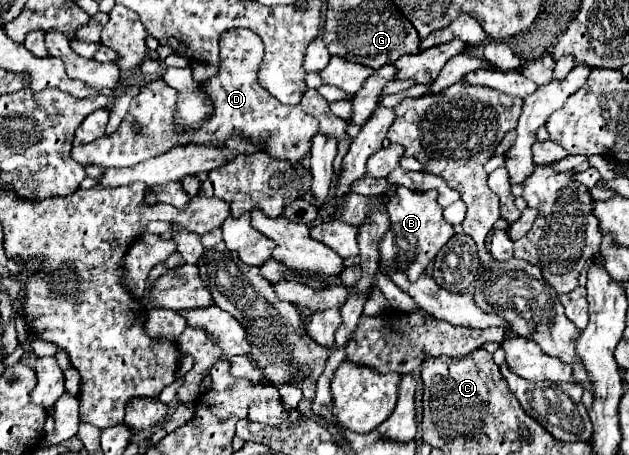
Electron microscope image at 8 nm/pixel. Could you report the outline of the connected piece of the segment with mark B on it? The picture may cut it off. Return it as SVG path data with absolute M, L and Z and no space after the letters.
M389 186L387 212L391 228L381 240L381 264L383 268L397 268L415 282L427 268L427 264L437 256L437 252L455 234L453 226L443 218L443 208L437 204L437 190L409 190L403 186Z

